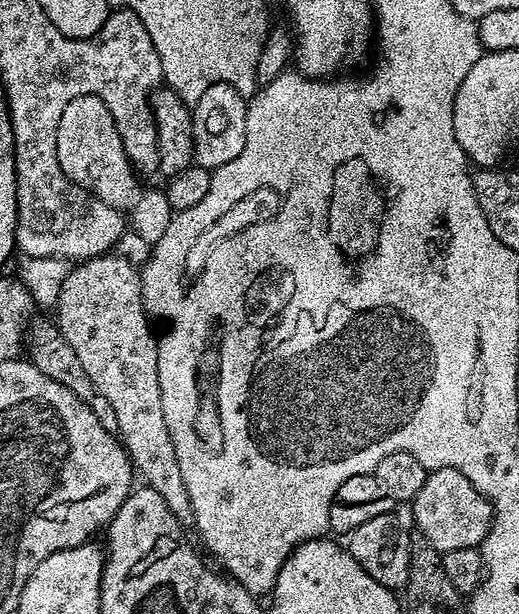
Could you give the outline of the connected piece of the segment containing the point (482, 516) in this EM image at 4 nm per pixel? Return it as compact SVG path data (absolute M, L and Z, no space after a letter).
M442 468L429 473L426 484L422 484L418 496L410 503L412 518L416 521L415 529L438 551L454 548L479 547L492 528L492 503L462 472L454 468Z

